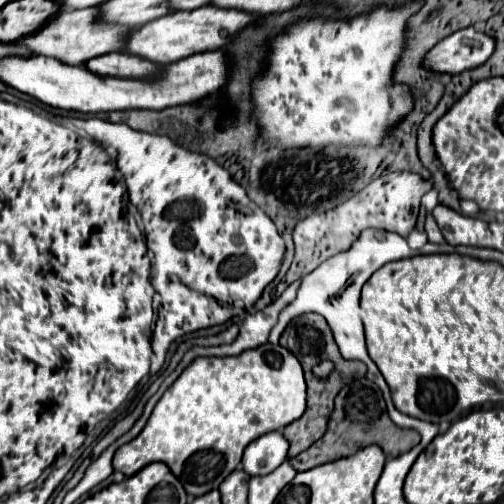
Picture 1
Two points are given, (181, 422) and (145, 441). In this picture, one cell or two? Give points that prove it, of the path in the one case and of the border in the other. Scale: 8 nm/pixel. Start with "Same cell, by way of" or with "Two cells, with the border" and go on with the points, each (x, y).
Same cell, by way of (165, 437)

